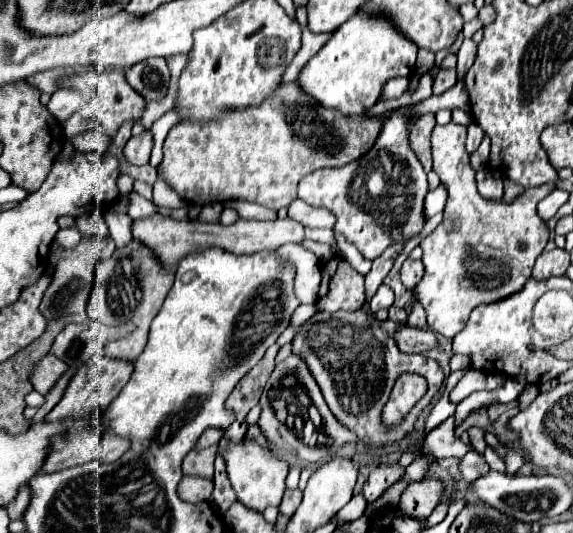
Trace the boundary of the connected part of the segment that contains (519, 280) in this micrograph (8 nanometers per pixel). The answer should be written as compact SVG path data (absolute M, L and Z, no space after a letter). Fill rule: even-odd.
M456 123L436 125L432 131L434 171L438 173L442 185L448 191L448 201L444 207L442 223L420 243L422 251L424 251L422 263L426 267L426 273L424 273L422 281L414 287L416 301L426 311L428 329L432 329L434 333L440 333L448 339L452 339L464 327L464 323L468 321L468 315L474 307L506 299L506 297L518 293L526 285L536 257L544 251L544 247L548 243L548 225L538 217L536 205L540 199L544 199L548 193L554 191L554 183L546 183L546 185L540 185L534 189L524 189L524 193L518 195L510 203L506 203L502 199L500 201L482 199L476 189L474 171L470 169L470 163L468 163L468 151L464 149L464 139L466 139L466 129Z

